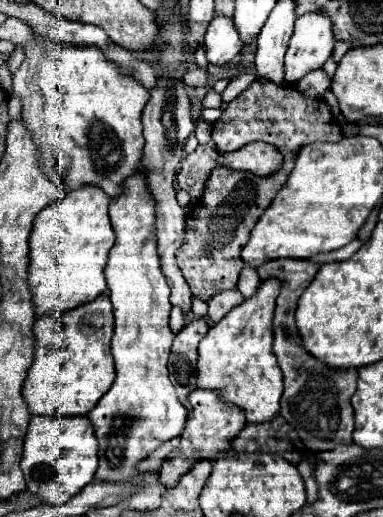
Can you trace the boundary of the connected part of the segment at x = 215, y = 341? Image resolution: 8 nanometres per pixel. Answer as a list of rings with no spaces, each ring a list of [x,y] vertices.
[[[276,277],[264,279],[256,293],[232,307],[230,313],[208,329],[198,347],[198,387],[218,389],[222,399],[238,405],[246,411],[248,423],[264,423],[278,415],[280,395],[284,391],[282,371],[272,351],[272,317],[274,301],[282,289],[282,281]]]

